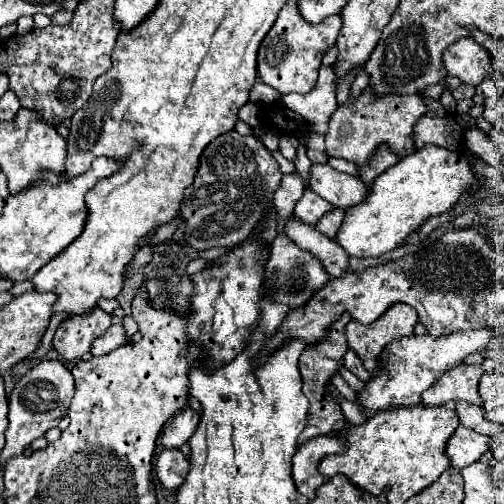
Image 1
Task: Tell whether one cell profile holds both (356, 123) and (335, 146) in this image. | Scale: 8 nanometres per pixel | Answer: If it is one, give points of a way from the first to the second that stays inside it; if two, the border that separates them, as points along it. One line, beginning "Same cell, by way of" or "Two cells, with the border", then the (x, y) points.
Same cell, by way of (354, 142)

